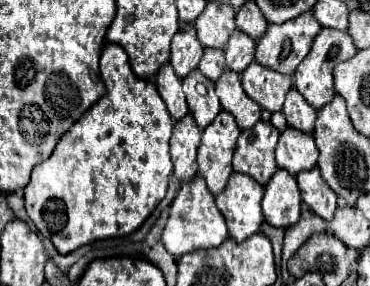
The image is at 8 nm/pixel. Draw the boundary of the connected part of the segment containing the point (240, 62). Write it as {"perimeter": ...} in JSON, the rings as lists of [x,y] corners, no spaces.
{"perimeter":[[[234,31],[232,37],[228,39],[228,45],[224,47],[226,53],[226,67],[230,71],[242,73],[252,61],[254,61],[254,51],[256,51],[256,41],[252,37],[248,37],[242,31]]]}

